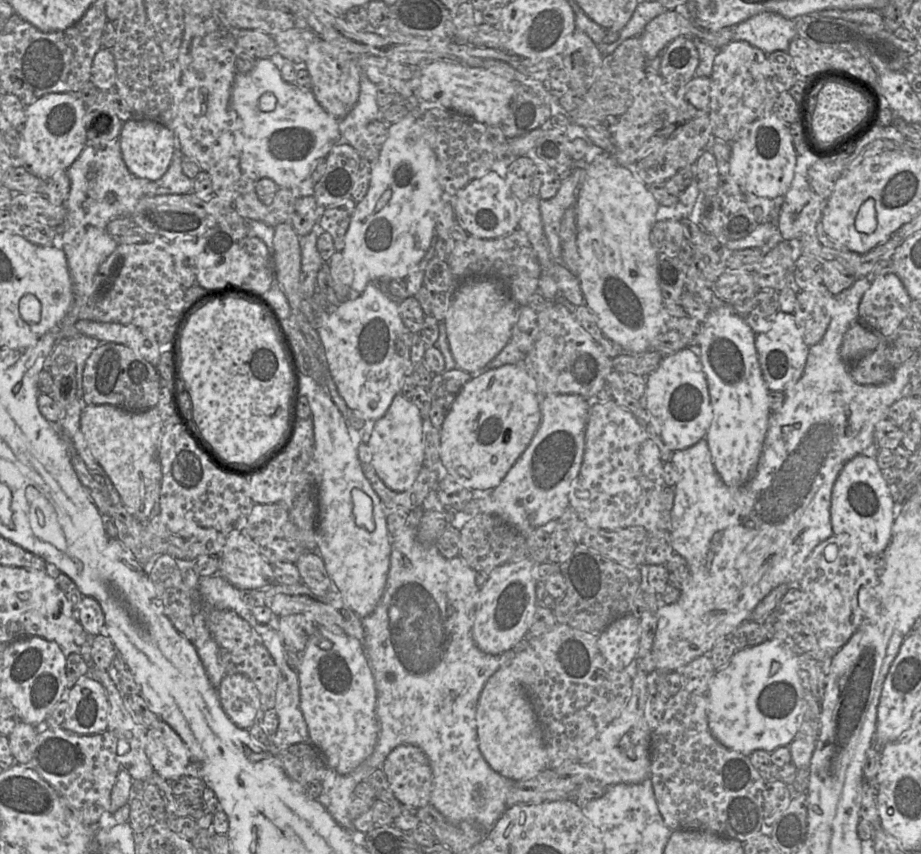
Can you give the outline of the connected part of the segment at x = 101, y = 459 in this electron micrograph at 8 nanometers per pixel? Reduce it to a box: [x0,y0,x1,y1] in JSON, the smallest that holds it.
[80,405,163,523]

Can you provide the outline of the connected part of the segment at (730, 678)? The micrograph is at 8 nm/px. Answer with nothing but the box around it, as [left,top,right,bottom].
[707,640,804,756]

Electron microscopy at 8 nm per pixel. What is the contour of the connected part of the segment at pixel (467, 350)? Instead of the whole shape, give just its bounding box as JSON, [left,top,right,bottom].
[444,278,519,374]

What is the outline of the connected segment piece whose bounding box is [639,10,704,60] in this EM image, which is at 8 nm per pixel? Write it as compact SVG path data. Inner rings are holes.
M666 10L651 20L639 37L646 58L651 60L663 53L668 44L679 36L699 39L697 31L701 30L704 29L678 11Z

